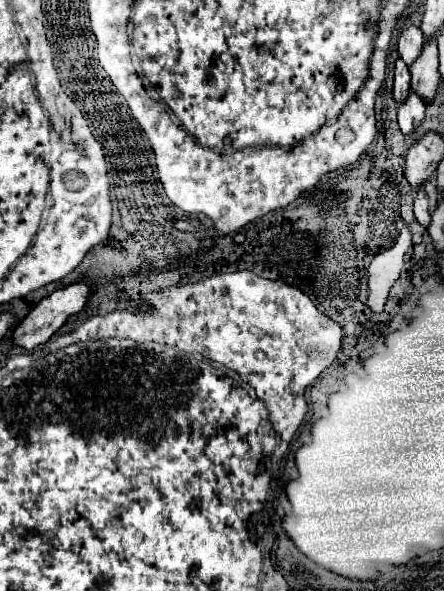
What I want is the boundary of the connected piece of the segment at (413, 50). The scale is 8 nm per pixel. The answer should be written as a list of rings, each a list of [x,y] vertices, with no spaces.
[[[414,24],[406,26],[402,32],[400,32],[400,38],[398,38],[398,54],[400,58],[410,66],[418,54],[420,54],[420,48],[422,48],[422,30]]]

